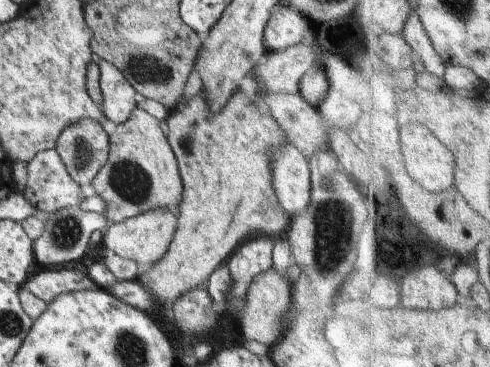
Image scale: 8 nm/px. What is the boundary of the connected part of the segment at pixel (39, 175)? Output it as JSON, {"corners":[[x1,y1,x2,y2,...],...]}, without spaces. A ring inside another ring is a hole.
{"corners":[[55,149,40,150,26,164,26,188,21,192,25,202,42,210,43,214,56,212,60,208,78,207,84,200,85,189,82,189,66,172,62,160]]}

